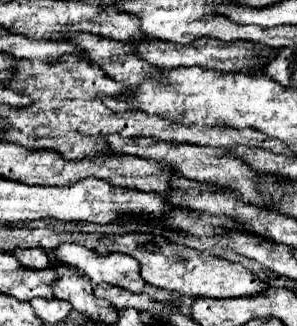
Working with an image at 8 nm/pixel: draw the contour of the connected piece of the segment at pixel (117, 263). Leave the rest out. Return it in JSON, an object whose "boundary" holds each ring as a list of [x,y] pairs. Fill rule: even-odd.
{"boundary":[[[62,244],[52,256],[74,270],[84,272],[92,284],[112,284],[134,294],[142,292],[144,280],[140,276],[138,262],[126,254],[106,254],[98,256],[80,244]]]}

